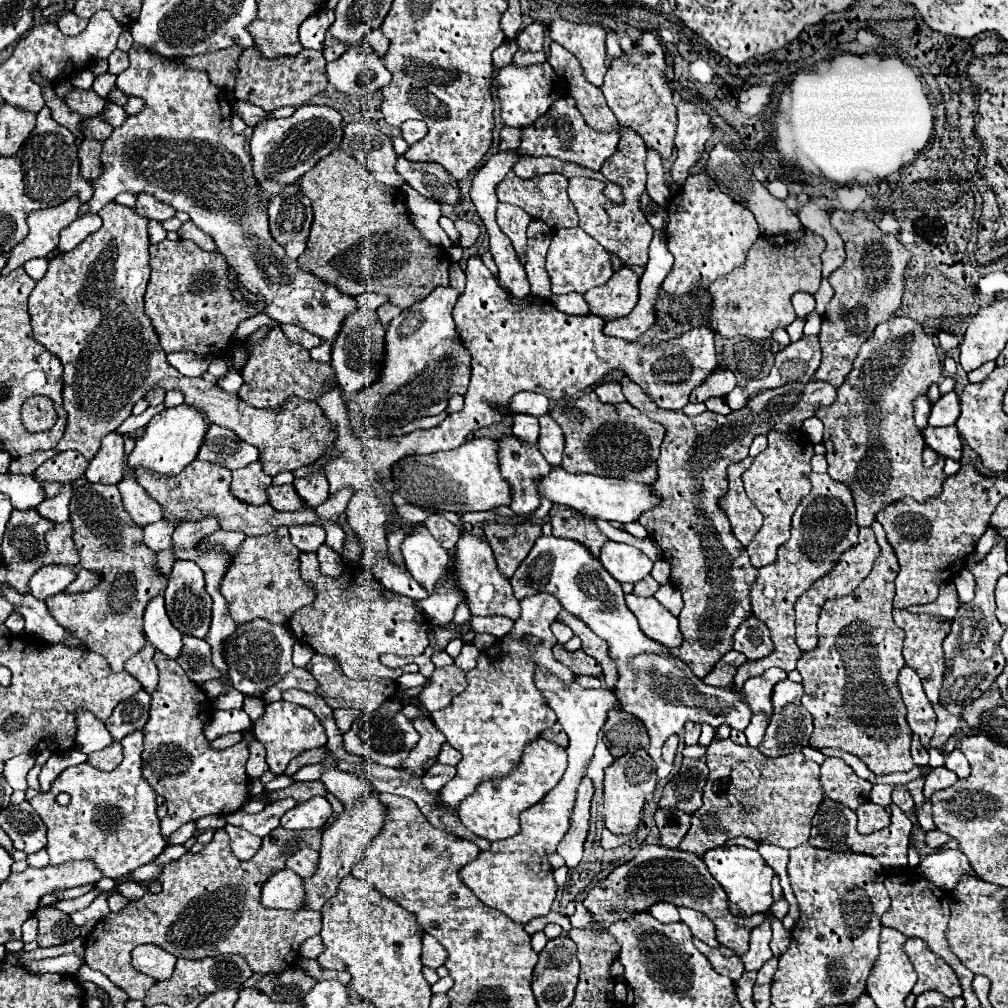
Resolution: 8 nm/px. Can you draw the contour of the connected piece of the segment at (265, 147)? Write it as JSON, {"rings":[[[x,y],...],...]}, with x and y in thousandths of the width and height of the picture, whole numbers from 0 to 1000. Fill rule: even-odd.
{"rings":[[[302,103],[294,107],[288,117],[266,117],[258,121],[248,137],[248,155],[252,159],[252,175],[260,185],[260,196],[266,200],[282,183],[290,183],[300,177],[317,157],[337,145],[339,135],[339,115],[335,109],[325,105]]]}

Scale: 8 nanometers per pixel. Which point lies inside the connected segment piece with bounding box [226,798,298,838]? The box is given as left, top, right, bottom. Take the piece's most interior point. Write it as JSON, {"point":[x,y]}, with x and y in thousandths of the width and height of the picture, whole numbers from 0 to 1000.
{"point":[259,817]}

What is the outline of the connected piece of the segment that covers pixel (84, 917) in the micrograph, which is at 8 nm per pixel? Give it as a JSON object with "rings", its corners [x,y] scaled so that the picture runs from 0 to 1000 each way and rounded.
{"rings":[[[103,885],[103,887],[99,887],[85,903],[81,903],[81,905],[75,905],[73,909],[71,909],[71,913],[77,917],[77,919],[83,919],[85,915],[89,915],[89,913],[101,913],[101,911],[105,911],[107,907],[109,907],[109,903],[107,903],[107,885]]]}

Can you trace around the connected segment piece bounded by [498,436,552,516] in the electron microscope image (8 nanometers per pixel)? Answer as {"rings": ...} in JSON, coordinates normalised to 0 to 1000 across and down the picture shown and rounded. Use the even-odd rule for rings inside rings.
{"rings":[[[502,433],[496,438],[496,466],[504,478],[508,478],[508,508],[514,512],[526,512],[536,504],[536,492],[532,478],[546,468],[546,460],[536,450],[534,442],[516,438],[510,433]]]}

